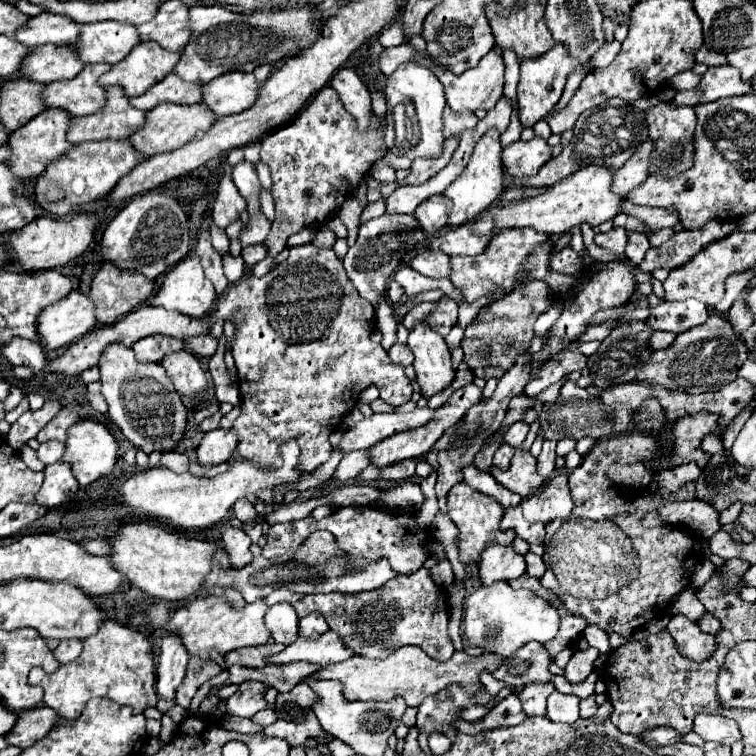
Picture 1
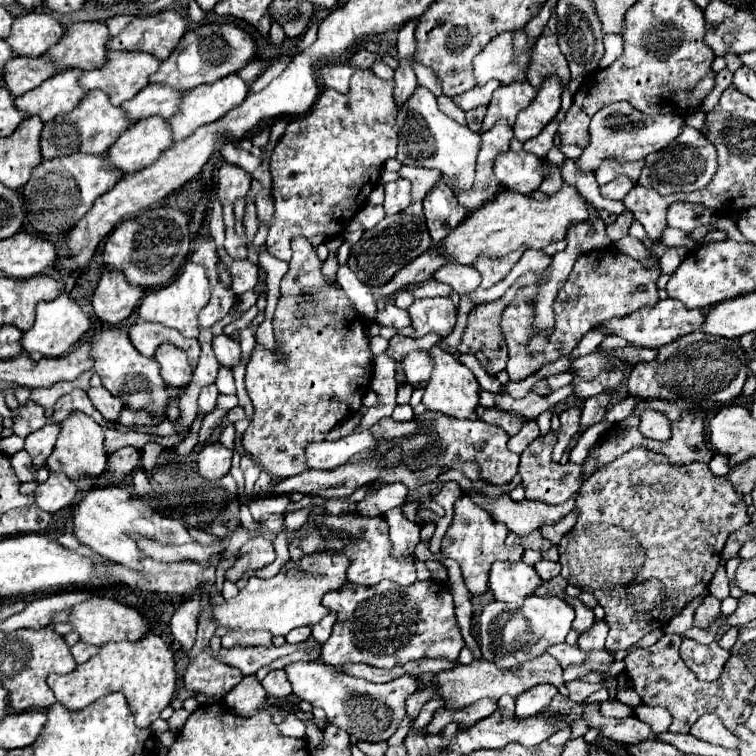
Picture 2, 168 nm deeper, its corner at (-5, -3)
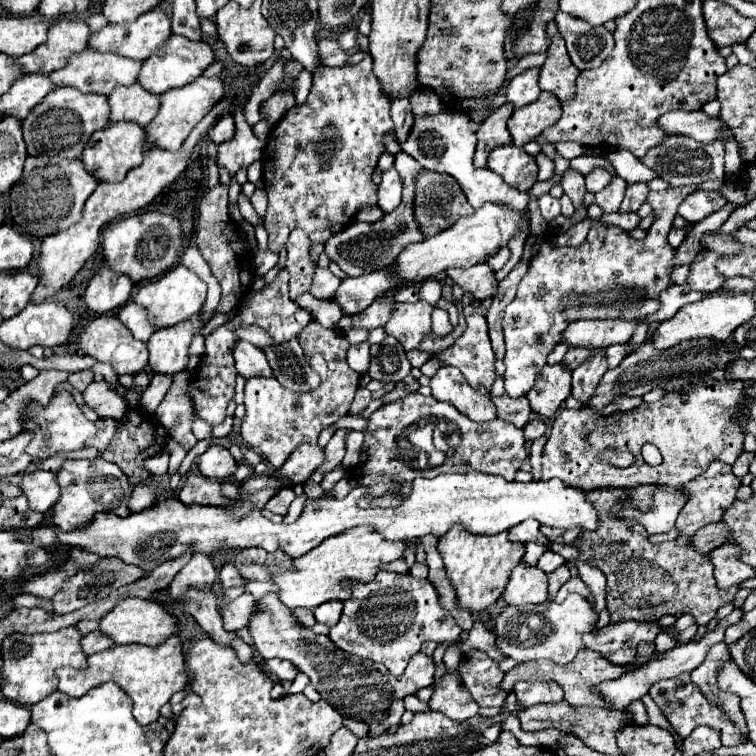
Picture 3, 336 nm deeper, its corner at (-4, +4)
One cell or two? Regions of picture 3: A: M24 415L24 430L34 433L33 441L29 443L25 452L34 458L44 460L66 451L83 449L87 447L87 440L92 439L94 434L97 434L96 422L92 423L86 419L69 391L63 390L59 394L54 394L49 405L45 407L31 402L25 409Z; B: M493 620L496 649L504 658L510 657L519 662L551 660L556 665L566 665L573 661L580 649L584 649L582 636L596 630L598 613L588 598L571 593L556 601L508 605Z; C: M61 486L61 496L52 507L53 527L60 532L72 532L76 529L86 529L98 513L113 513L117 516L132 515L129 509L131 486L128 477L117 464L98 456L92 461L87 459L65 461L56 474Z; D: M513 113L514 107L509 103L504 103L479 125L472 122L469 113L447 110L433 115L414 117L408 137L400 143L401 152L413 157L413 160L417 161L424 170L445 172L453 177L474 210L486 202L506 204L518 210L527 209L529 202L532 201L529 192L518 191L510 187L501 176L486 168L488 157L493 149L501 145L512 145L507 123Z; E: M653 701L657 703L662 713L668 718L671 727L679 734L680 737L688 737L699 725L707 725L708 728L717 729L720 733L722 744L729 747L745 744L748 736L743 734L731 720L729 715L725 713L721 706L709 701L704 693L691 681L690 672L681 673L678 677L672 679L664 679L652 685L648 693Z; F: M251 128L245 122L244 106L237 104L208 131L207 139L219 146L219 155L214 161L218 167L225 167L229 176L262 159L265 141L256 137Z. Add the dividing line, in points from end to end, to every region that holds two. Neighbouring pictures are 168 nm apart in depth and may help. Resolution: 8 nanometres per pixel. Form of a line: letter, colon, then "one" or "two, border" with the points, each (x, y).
A: one
B: one
C: one
D: two, border (477, 125), (475, 127), (477, 141), (472, 162), (479, 169), (485, 168)
E: one
F: two, border (231, 112), (234, 123), (234, 135), (231, 140), (218, 145)

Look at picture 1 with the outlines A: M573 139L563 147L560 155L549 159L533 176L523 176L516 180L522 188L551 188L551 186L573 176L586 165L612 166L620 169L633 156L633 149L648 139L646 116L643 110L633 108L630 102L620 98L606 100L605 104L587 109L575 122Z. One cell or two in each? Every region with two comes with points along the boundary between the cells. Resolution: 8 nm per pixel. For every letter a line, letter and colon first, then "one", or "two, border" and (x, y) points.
A: one

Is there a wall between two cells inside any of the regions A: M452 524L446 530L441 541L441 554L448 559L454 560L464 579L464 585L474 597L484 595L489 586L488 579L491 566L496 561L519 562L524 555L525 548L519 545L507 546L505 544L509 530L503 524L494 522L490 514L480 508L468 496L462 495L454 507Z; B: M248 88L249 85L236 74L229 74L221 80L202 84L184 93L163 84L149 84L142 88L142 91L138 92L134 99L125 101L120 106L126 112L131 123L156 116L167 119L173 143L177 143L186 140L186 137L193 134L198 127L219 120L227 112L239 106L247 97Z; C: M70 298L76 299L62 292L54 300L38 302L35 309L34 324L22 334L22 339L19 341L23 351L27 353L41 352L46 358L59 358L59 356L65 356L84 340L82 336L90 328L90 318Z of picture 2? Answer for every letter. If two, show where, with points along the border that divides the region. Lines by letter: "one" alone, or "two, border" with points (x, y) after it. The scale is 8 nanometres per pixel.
A: one
B: two, border (183, 93), (177, 106), (177, 111), (167, 119)
C: one

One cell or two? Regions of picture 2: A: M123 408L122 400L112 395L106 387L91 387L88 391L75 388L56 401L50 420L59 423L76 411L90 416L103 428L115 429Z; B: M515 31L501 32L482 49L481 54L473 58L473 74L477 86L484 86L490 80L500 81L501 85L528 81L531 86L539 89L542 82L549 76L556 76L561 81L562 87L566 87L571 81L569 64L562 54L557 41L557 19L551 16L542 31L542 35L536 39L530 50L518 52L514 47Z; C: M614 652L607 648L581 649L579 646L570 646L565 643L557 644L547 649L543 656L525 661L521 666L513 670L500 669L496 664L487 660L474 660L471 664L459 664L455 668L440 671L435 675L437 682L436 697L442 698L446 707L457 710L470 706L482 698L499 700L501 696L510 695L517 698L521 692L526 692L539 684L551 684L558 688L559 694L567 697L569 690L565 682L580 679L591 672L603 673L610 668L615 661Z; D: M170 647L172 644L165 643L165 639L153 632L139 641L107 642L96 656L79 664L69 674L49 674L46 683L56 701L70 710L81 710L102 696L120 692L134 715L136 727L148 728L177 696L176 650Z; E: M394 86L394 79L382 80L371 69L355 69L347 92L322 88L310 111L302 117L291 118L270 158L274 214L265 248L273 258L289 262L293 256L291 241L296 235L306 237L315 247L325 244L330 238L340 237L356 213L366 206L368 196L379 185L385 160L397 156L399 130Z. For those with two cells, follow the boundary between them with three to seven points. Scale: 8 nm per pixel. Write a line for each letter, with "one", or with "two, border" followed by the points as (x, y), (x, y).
A: two, border (87, 391), (86, 393), (93, 407), (105, 419), (115, 424)
B: two, border (530, 50), (530, 61), (526, 72), (527, 80)
C: two, border (547, 653), (559, 663), (562, 678), (565, 681)
D: one
E: one

